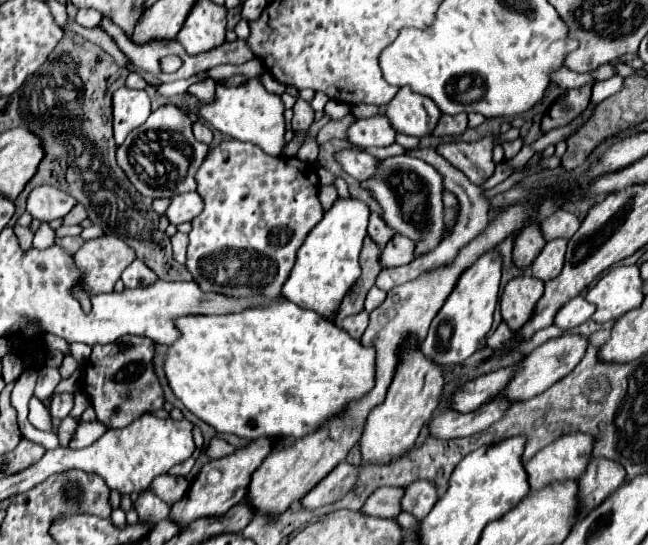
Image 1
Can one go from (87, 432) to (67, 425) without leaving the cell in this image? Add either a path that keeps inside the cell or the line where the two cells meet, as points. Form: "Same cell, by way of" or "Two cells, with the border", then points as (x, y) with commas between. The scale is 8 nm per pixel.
Two cells, with the border (69, 446), (69, 442), (72, 440), (73, 434), (75, 433), (75, 430), (77, 429), (79, 422)

